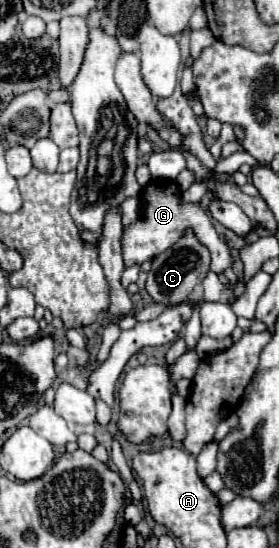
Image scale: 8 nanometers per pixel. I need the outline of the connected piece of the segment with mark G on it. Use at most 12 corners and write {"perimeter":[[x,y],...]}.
{"perimeter":[[149,181],[141,215],[123,229],[125,267],[171,249],[187,231],[231,267],[229,247],[201,203],[175,181]]}

